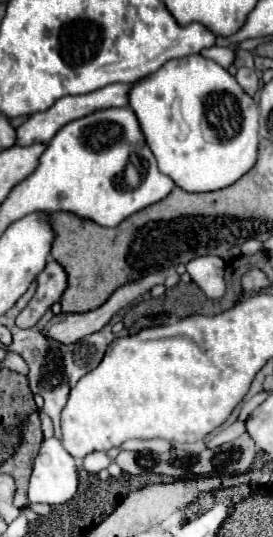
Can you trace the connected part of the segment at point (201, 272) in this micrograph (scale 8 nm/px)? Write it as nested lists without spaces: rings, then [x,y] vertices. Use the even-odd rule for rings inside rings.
[[[200,256],[188,262],[188,274],[190,278],[200,286],[200,290],[212,298],[218,300],[224,296],[224,260],[218,256]]]

